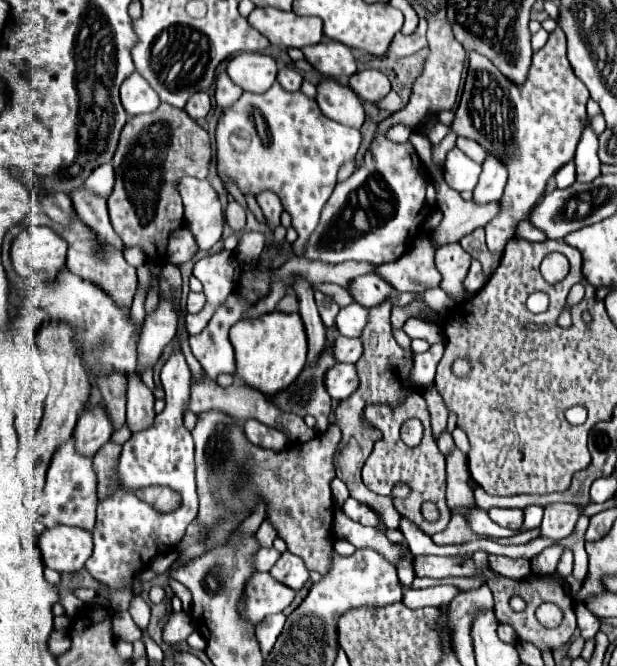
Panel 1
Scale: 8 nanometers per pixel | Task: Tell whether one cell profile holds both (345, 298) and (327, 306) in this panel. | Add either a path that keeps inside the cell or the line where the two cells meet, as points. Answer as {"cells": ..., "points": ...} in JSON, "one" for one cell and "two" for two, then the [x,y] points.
{"cells":"two","points":[[315,290],[321,291],[325,294],[329,294],[329,296],[332,297],[332,299],[334,299],[334,301],[336,301],[336,303],[341,308]]}

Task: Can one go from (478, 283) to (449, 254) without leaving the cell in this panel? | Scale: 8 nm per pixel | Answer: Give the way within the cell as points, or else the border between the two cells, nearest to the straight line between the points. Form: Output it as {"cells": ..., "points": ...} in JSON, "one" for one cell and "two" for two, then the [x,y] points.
{"cells":"two","points":[[464,291],[462,283],[463,280],[466,278],[468,271],[470,270],[473,260]]}

